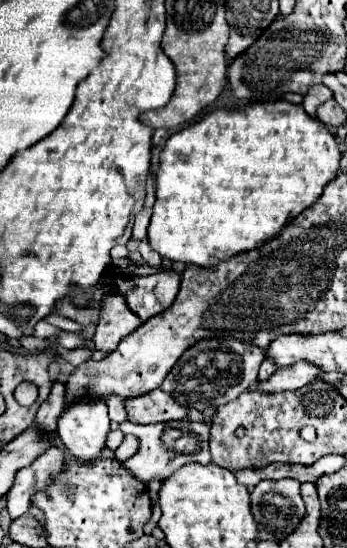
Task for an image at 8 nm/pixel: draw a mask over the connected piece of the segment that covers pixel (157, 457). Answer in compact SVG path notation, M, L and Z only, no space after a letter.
M126 420L120 423L119 429L124 434L133 434L140 439L140 449L138 449L130 459L126 459L122 465L124 465L124 467L134 475L134 479L140 481L146 489L150 487L150 483L152 483L154 479L160 479L160 481L162 481L164 475L172 475L176 469L180 469L180 467L184 467L184 465L188 465L188 463L192 463L192 461L202 461L202 465L208 465L208 463L210 463L208 437L202 437L202 439L200 439L198 451L192 451L192 453L176 453L176 451L164 447L162 441L160 441L162 433L166 431L164 425L141 425Z

